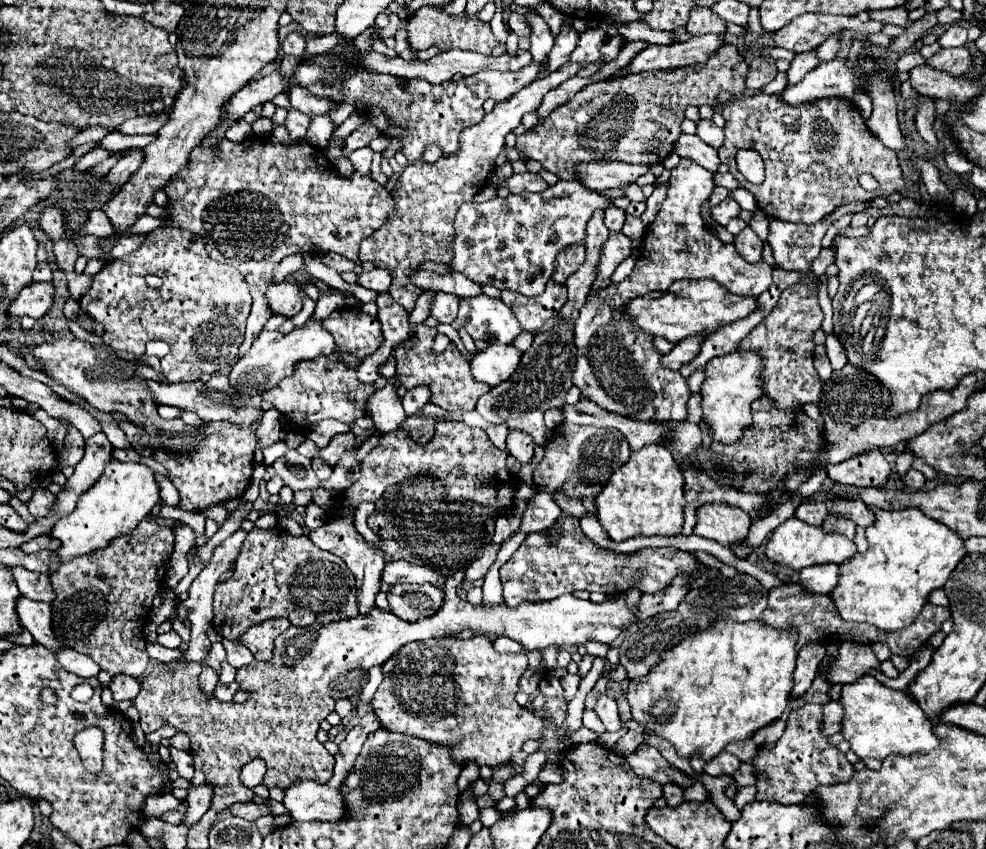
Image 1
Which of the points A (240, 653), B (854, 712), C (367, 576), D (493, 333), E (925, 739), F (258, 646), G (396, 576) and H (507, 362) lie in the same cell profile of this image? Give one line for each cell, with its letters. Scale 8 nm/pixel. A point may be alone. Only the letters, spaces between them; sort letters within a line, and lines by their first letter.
A
B E
C
D
F
G
H

